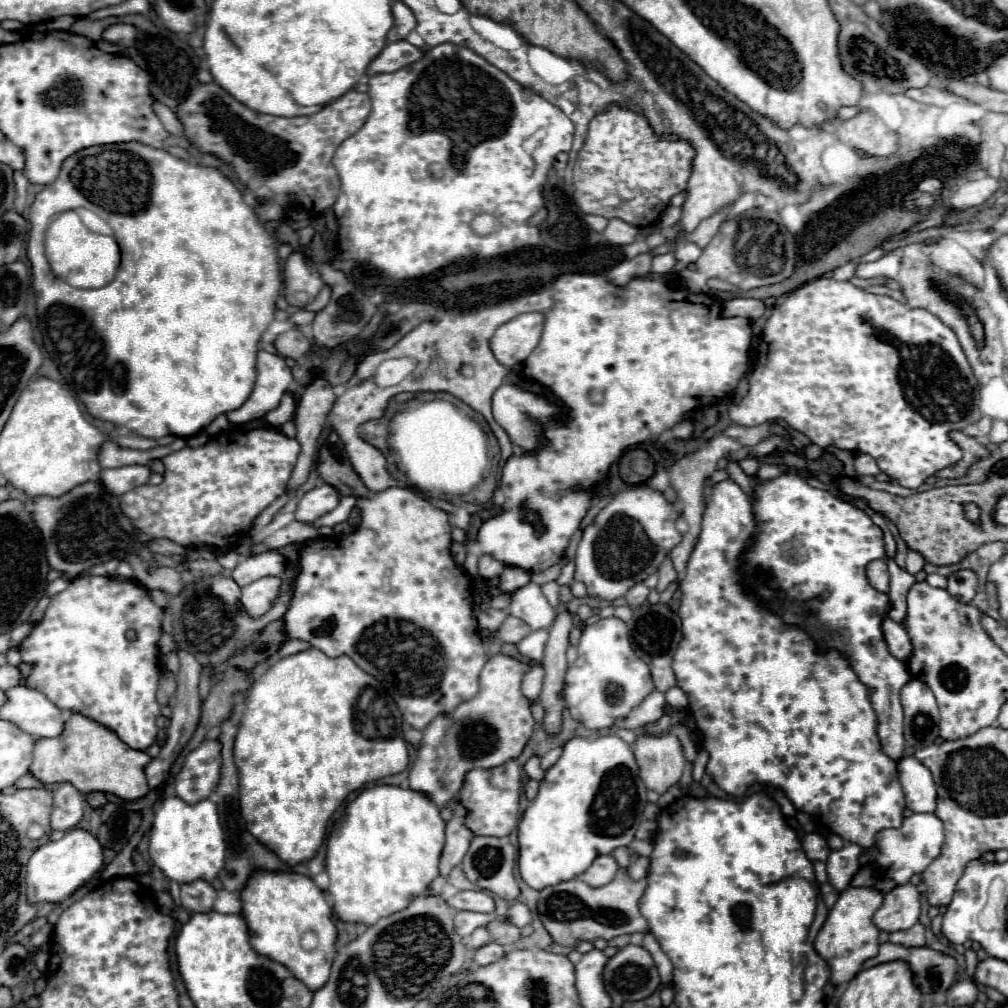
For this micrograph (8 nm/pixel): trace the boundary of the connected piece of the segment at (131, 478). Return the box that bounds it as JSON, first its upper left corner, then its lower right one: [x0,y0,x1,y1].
[98,466,150,496]

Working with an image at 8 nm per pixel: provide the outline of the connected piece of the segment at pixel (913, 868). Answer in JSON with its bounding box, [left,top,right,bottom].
[860,814,944,884]

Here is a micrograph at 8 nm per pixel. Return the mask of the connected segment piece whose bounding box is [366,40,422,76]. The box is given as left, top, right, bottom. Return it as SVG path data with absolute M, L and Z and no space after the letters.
M398 40L398 42L384 46L384 50L370 62L366 74L374 76L374 74L382 74L382 72L396 72L396 70L412 64L420 56L422 56L420 48L408 44L406 40Z

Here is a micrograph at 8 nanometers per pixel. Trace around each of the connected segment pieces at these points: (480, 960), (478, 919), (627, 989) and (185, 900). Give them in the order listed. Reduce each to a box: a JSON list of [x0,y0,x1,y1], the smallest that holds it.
[[474,942,506,966],[454,912,494,936],[602,944,660,1006],[181,880,216,912]]

